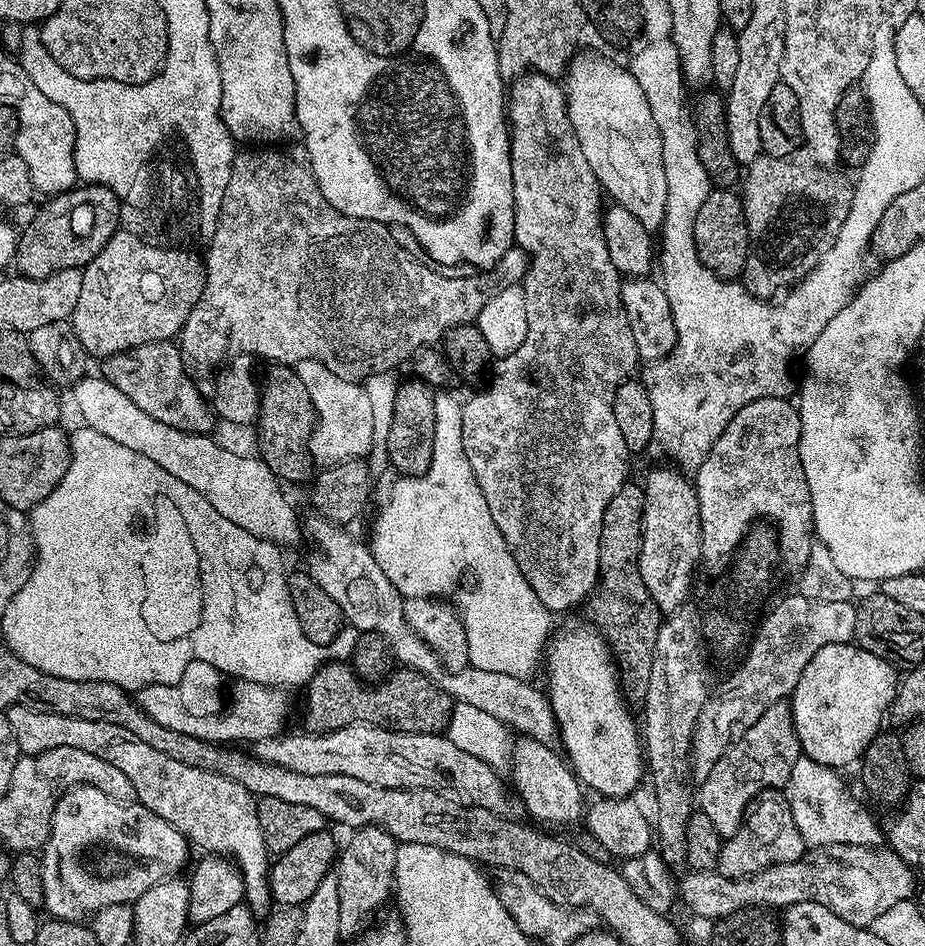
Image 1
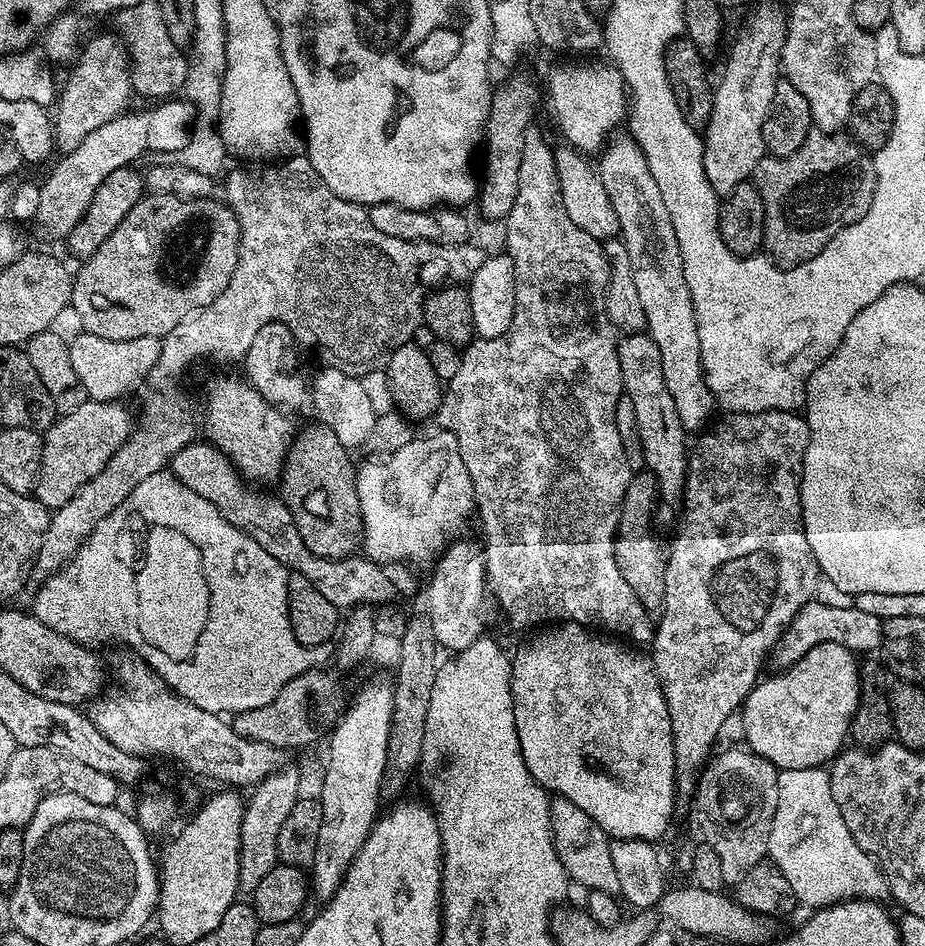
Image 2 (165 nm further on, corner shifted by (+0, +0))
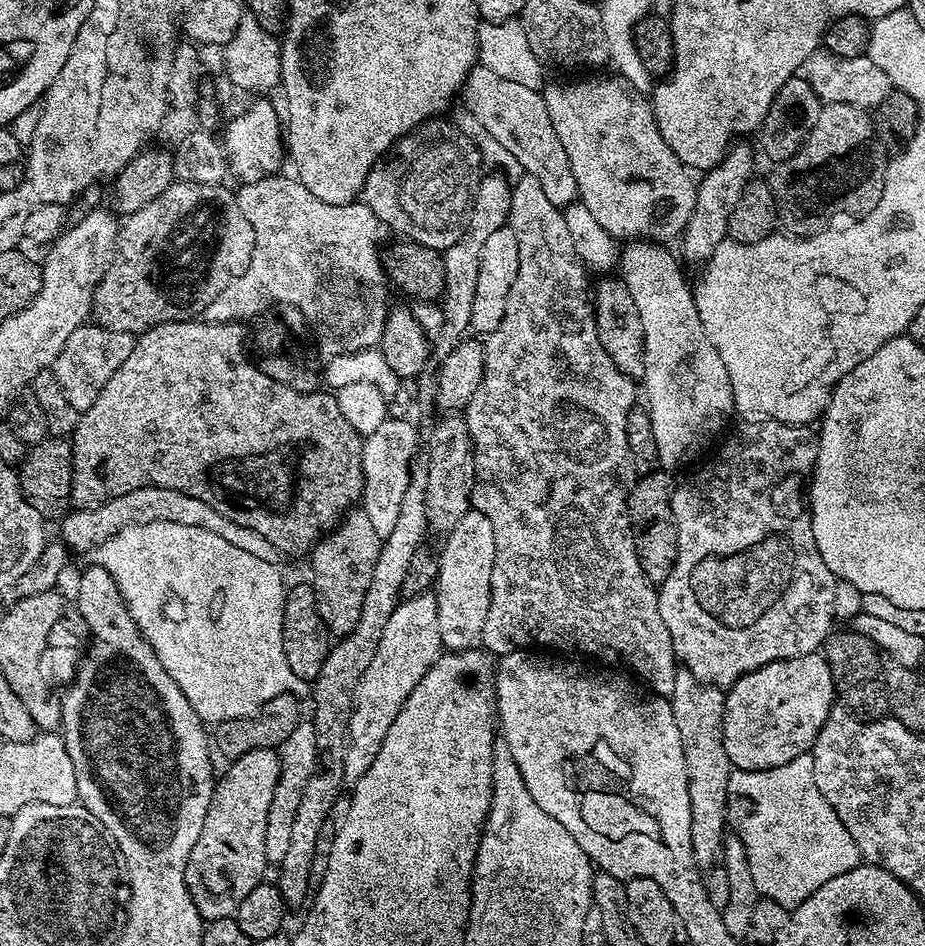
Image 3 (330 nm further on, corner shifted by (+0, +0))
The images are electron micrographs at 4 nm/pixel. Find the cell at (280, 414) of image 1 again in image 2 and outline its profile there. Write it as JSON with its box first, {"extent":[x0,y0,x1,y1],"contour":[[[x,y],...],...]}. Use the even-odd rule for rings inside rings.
{"extent":[282,422,364,560],"contour":[[[316,422],[313,428],[299,429],[298,435],[293,440],[288,456],[284,460],[284,474],[282,485],[282,499],[290,510],[292,520],[296,523],[298,534],[306,546],[314,555],[327,560],[343,560],[345,556],[351,556],[361,547],[364,523],[360,514],[358,502],[358,490],[356,489],[357,465],[352,465],[353,453],[338,442],[338,434],[330,430],[323,422]]]}

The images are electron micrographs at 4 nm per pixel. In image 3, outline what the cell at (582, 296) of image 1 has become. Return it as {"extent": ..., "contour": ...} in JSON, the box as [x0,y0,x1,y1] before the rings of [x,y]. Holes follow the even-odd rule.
{"extent":[462,174,678,698],"contour":[[[527,174],[521,177],[520,181],[512,184],[512,201],[508,215],[508,224],[518,238],[518,278],[514,286],[510,286],[510,298],[506,302],[506,314],[502,322],[493,332],[487,333],[483,341],[484,373],[480,378],[480,385],[476,387],[470,398],[468,407],[462,412],[466,426],[470,430],[475,460],[475,484],[471,507],[486,514],[486,518],[490,518],[490,526],[494,526],[496,547],[492,601],[482,642],[489,651],[496,650],[498,656],[502,658],[512,652],[536,646],[532,645],[536,643],[549,644],[552,648],[573,648],[584,656],[605,656],[608,660],[616,660],[621,656],[633,668],[631,671],[655,695],[668,698],[674,690],[678,671],[676,651],[672,648],[670,630],[666,630],[666,622],[662,622],[657,585],[649,580],[640,565],[632,533],[632,520],[628,517],[628,496],[632,493],[632,485],[636,483],[638,473],[632,465],[630,446],[626,442],[626,418],[628,411],[637,403],[638,384],[628,377],[631,375],[625,369],[614,366],[610,354],[606,354],[602,346],[596,329],[596,309],[593,297],[590,295],[590,284],[588,288],[589,273],[585,264],[580,261],[579,254],[576,253],[574,238],[566,226],[563,211],[554,206],[550,198],[546,198],[546,190],[542,188],[542,182],[538,182],[538,178]]]}

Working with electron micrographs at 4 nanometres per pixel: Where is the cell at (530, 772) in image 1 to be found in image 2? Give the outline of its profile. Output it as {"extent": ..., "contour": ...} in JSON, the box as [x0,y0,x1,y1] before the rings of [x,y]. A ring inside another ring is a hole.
{"extent":[551,798,619,893],"contour":[[[563,798],[551,801],[552,807],[552,837],[556,843],[556,853],[562,866],[568,872],[569,881],[578,883],[584,890],[606,891],[619,893],[618,874],[614,870],[614,862],[610,858],[610,837],[604,833],[602,826],[590,818],[574,802]]]}

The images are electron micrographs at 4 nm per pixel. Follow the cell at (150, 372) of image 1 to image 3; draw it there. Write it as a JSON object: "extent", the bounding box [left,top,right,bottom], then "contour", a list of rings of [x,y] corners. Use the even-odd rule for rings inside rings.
{"extent":[54,322,136,412],"contour":[[[85,322],[78,330],[74,330],[74,334],[66,338],[66,346],[62,346],[54,365],[54,375],[66,402],[70,402],[77,412],[85,412],[106,382],[110,382],[114,370],[118,370],[122,362],[130,358],[130,350],[134,350],[135,345],[136,336],[133,333],[106,328],[96,322]]]}

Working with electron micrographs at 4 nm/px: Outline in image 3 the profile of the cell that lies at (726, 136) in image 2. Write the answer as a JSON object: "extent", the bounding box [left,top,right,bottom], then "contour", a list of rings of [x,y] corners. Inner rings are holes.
{"extent":[682,144,756,262],"contour":[[[738,144],[729,147],[720,163],[707,169],[701,175],[704,177],[698,180],[696,205],[688,223],[682,228],[685,261],[688,259],[706,262],[712,256],[712,252],[728,235],[730,214],[734,214],[734,206],[738,206],[738,198],[742,198],[742,190],[746,190],[746,186],[754,178],[755,172],[752,171],[755,170],[756,164],[752,161],[752,152],[746,145]]]}

